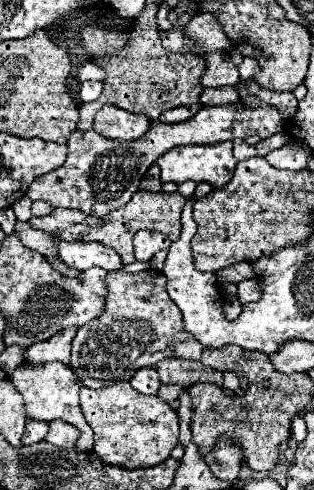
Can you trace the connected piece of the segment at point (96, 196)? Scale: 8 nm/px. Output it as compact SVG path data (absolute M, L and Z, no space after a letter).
M249 94L233 106L203 106L191 120L185 120L181 124L163 124L155 120L149 132L135 142L109 140L93 130L73 132L67 140L69 154L65 166L59 166L57 170L53 170L53 174L39 176L29 186L27 196L31 200L45 200L51 206L75 208L85 214L103 218L107 212L125 206L133 198L147 168L155 164L157 158L167 150L185 144L219 144L249 136L259 136L261 140L265 140L281 132L283 128L285 122L281 120L279 110Z

